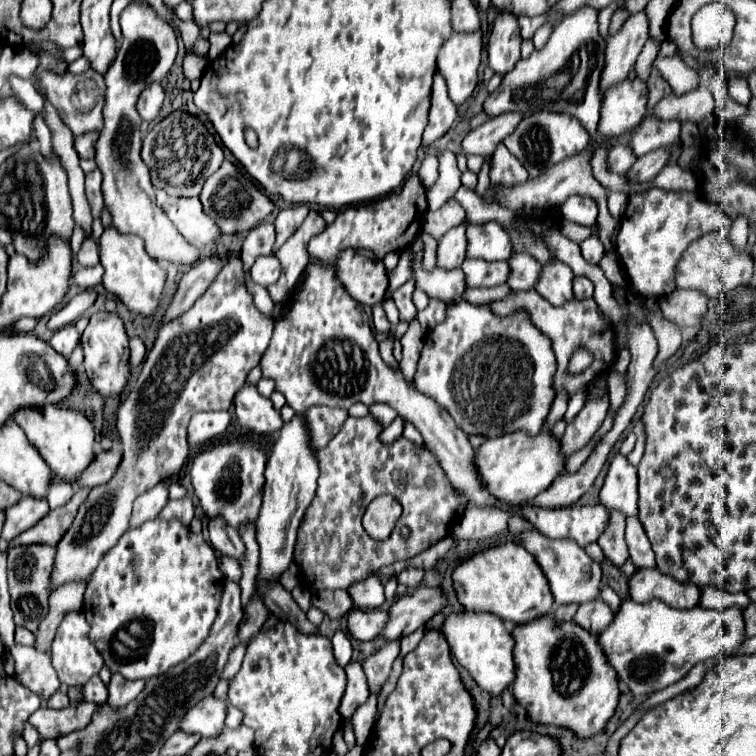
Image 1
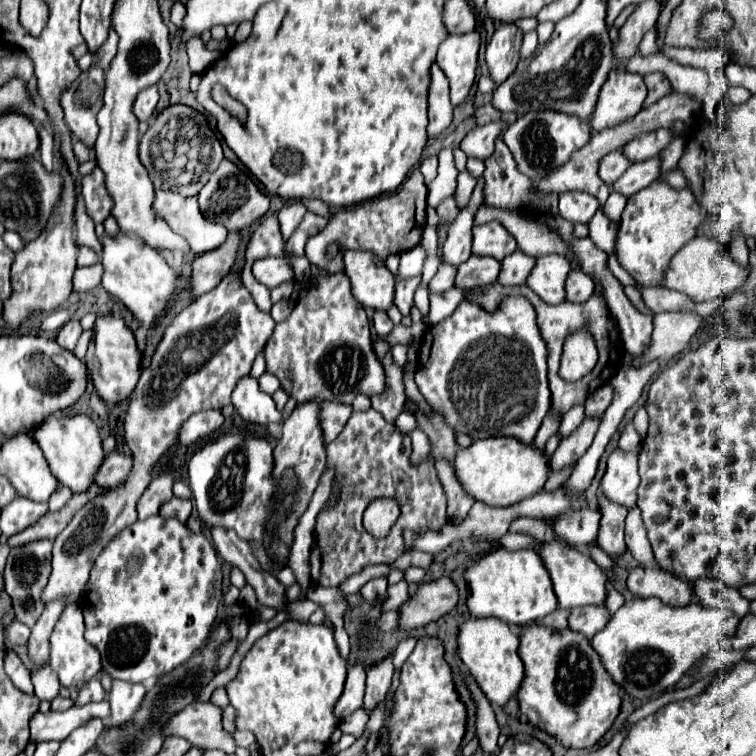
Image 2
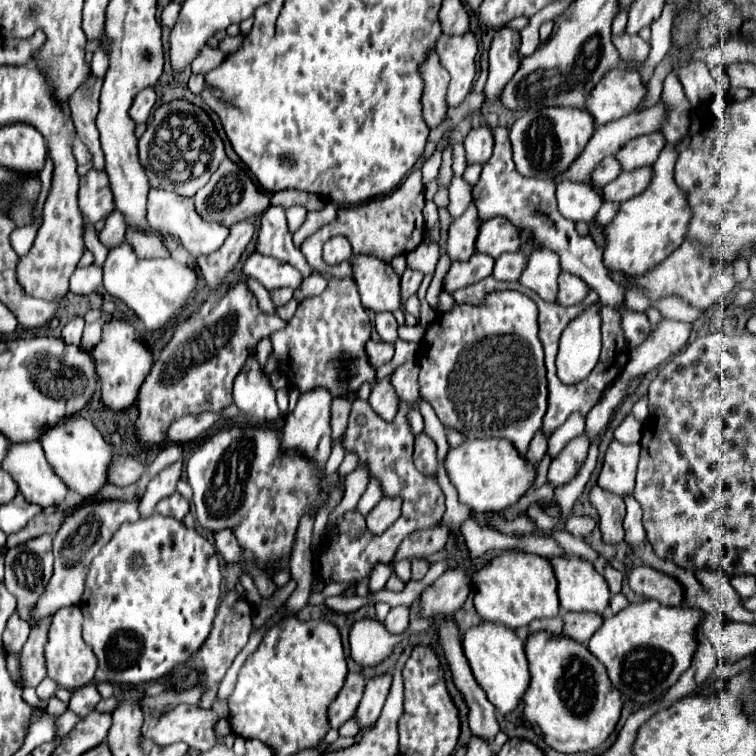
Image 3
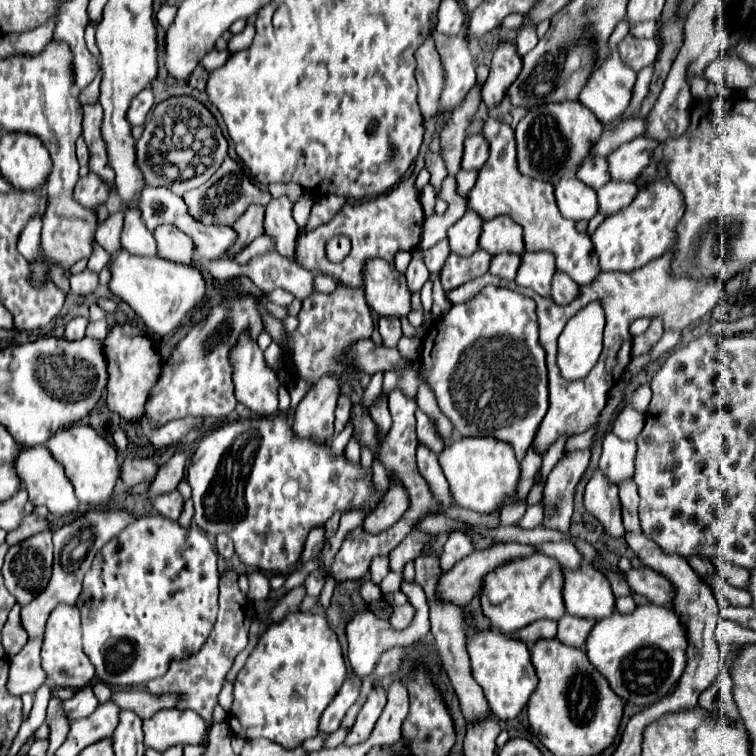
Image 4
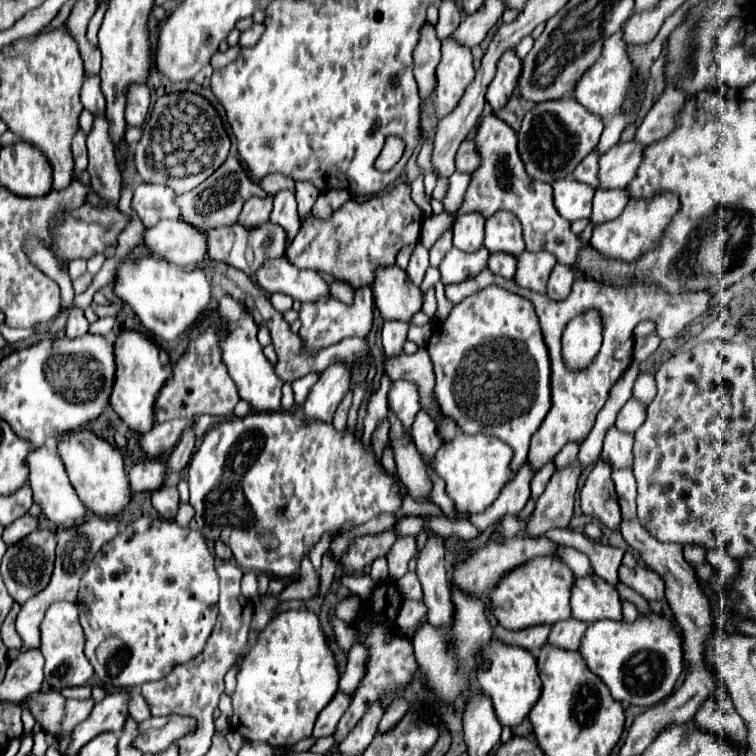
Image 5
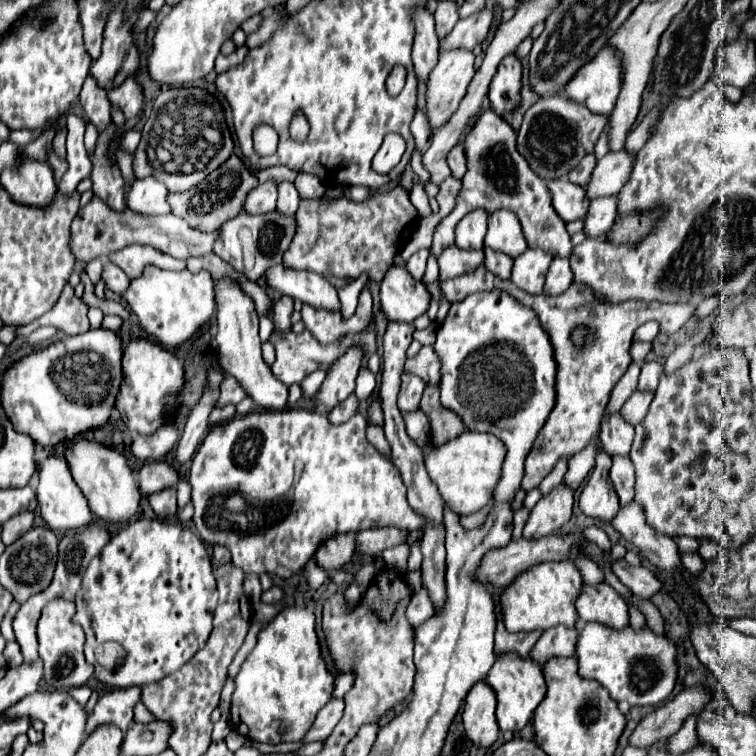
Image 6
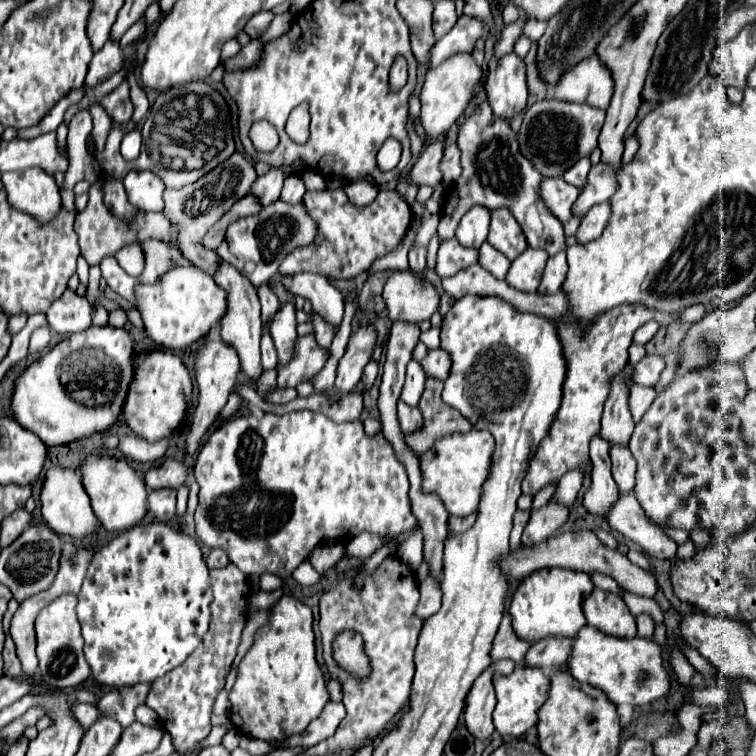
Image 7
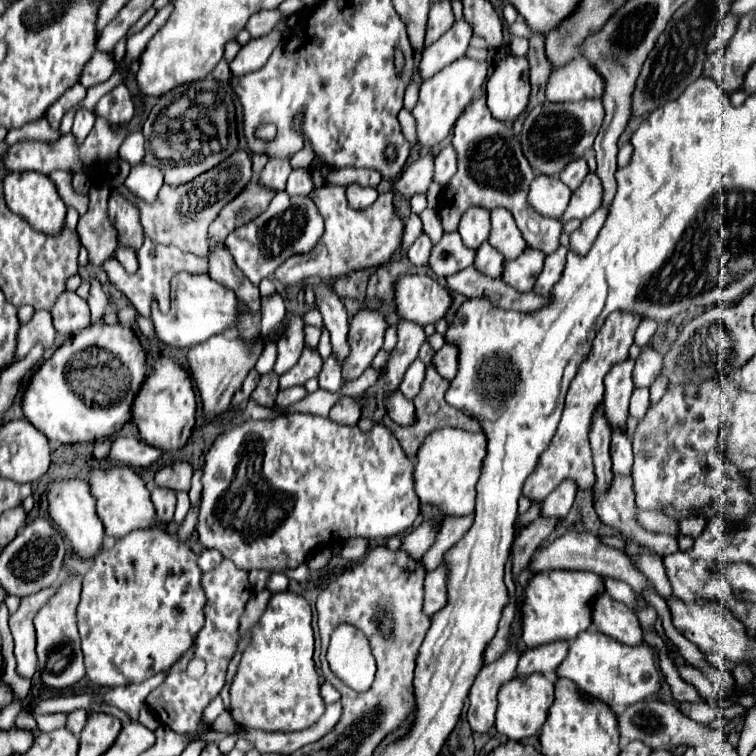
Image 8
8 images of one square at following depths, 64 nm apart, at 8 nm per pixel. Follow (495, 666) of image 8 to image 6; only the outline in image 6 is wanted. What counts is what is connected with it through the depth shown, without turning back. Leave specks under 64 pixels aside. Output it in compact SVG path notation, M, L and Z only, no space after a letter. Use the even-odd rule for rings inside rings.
M480 680L468 692L462 712L466 736L474 746L490 748L498 740L500 728L496 724L494 708L496 708L494 692L484 680Z

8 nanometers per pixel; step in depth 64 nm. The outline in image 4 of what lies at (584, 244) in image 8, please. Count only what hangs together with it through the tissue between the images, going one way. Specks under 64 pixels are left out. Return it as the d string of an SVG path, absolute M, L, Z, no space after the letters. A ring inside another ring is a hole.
M638 178L632 182L620 184L618 180L610 180L604 188L598 190L598 206L604 214L616 214L620 208L628 206L630 200L638 194L640 184Z

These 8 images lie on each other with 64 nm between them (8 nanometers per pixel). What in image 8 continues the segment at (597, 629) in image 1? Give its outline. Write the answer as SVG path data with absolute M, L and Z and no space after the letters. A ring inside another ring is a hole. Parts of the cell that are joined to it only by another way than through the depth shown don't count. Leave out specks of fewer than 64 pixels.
M556 640L552 644L542 644L540 648L528 648L518 662L518 676L528 676L532 672L540 672L548 676L550 680L556 674L556 664L564 660L568 654L568 642L566 640Z

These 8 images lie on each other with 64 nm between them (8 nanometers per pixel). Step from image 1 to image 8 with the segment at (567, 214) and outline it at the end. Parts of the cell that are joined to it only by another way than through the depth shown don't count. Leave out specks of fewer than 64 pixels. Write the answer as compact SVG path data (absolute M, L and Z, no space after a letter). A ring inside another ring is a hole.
M538 176L528 192L530 206L542 216L550 216L560 220L568 200L572 198L572 190L558 176Z

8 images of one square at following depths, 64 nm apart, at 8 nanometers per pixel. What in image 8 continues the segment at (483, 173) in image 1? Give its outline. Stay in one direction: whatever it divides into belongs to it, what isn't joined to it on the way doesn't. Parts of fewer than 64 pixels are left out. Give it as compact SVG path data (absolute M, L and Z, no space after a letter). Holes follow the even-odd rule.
M472 206L464 212L458 232L462 236L462 242L468 248L478 248L490 234L490 210L484 210L480 206Z

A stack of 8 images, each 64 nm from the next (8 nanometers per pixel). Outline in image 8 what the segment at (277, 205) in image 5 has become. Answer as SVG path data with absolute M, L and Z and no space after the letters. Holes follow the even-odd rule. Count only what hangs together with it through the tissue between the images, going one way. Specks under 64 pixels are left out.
M292 170L292 174L288 176L288 184L286 184L286 192L288 196L306 196L312 192L312 180L308 170Z

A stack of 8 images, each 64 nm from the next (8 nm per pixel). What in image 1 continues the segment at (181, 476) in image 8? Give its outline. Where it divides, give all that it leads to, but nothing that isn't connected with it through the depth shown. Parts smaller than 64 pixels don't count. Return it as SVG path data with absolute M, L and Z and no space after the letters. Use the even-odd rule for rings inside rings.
M114 446L112 450L96 452L96 460L92 460L92 464L80 474L80 480L76 480L76 484L72 486L74 488L94 488L94 486L106 484L116 472L120 458L122 458L120 446Z

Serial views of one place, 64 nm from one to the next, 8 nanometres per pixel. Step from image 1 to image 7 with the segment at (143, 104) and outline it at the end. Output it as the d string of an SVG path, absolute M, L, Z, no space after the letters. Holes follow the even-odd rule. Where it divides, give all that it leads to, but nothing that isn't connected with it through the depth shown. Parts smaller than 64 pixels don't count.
M124 78L124 82L116 90L112 90L110 94L106 94L102 98L102 106L112 116L114 122L118 122L118 124L130 122L132 112L134 112L134 104L130 100L130 84L128 84L128 78Z

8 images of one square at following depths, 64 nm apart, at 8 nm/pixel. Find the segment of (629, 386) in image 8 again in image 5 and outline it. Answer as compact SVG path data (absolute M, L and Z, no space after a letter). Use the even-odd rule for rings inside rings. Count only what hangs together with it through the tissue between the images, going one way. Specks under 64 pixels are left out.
M614 426L606 432L604 438L604 448L600 458L608 460L610 468L632 468L632 446L634 446L634 436L618 432Z

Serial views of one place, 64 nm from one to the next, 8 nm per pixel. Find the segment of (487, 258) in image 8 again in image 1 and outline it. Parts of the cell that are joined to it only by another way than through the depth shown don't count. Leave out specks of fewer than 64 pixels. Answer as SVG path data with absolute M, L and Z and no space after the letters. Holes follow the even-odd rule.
M528 254L510 256L508 262L512 268L512 274L508 278L508 286L512 290L528 290L528 288L536 286L536 280L540 278L540 272L542 272L542 264L538 264Z

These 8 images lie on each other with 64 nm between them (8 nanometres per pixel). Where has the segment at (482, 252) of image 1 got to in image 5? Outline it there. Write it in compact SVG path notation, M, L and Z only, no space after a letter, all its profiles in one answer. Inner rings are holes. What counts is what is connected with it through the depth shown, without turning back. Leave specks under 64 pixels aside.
M496 212L486 220L484 246L488 252L506 252L512 256L520 256L524 252L522 226L510 212Z

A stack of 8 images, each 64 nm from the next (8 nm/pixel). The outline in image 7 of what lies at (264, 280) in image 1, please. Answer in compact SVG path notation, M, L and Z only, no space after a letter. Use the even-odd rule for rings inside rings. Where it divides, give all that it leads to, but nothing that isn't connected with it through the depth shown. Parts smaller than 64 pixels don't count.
M300 274L300 276L280 276L280 284L294 296L302 296L312 304L312 308L326 318L330 324L340 326L344 314L342 292L336 290L328 278Z

